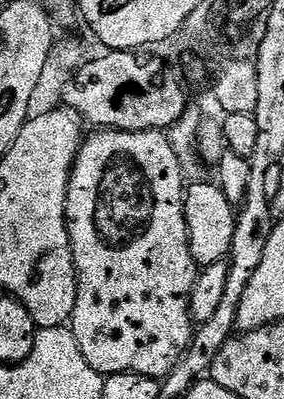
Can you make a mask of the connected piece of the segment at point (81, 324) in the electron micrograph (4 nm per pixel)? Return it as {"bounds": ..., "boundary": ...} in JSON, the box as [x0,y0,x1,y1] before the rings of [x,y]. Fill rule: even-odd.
{"bounds":[66,129,200,379],"boundary":[[[103,129],[87,136],[78,148],[78,157],[74,161],[74,170],[70,173],[70,182],[66,188],[66,226],[70,236],[70,250],[74,256],[74,269],[78,272],[78,294],[74,316],[68,325],[74,334],[76,343],[80,343],[80,351],[84,351],[84,359],[96,372],[109,375],[112,373],[135,373],[165,379],[176,367],[176,363],[186,353],[190,341],[194,338],[195,322],[190,320],[190,296],[196,283],[200,266],[192,259],[192,251],[188,243],[188,227],[184,219],[184,170],[176,159],[176,151],[172,147],[169,136],[157,129],[148,131],[118,131]]]}

